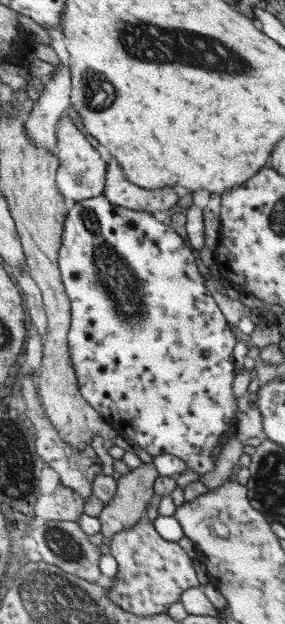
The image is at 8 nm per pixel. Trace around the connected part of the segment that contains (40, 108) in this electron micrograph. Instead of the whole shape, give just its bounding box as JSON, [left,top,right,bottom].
[24,64,70,151]

